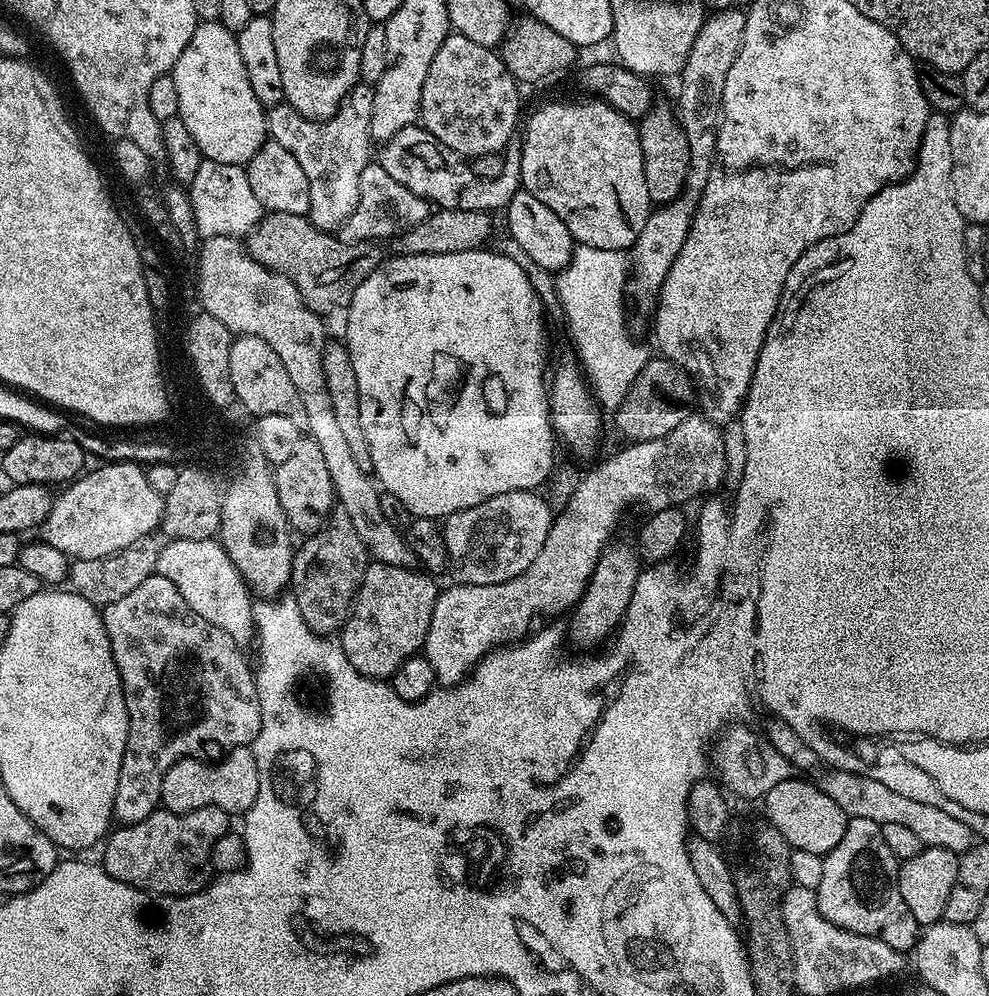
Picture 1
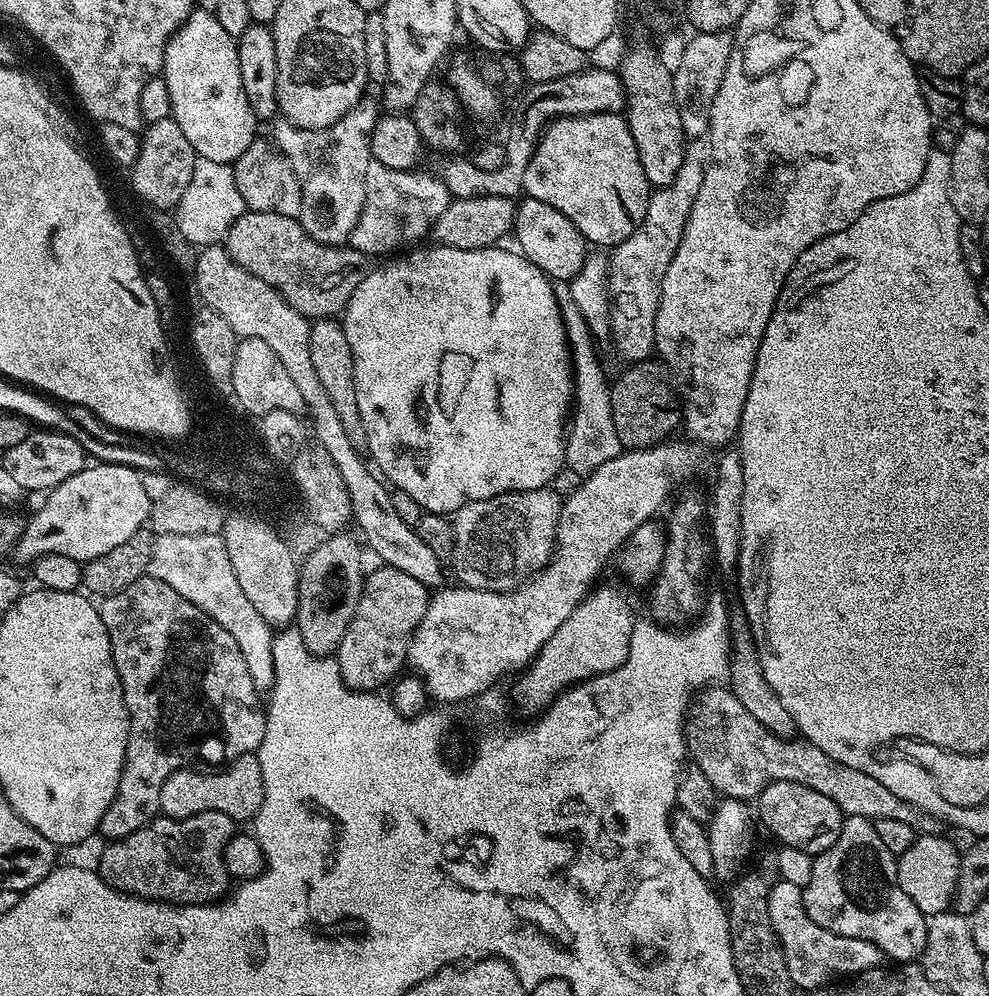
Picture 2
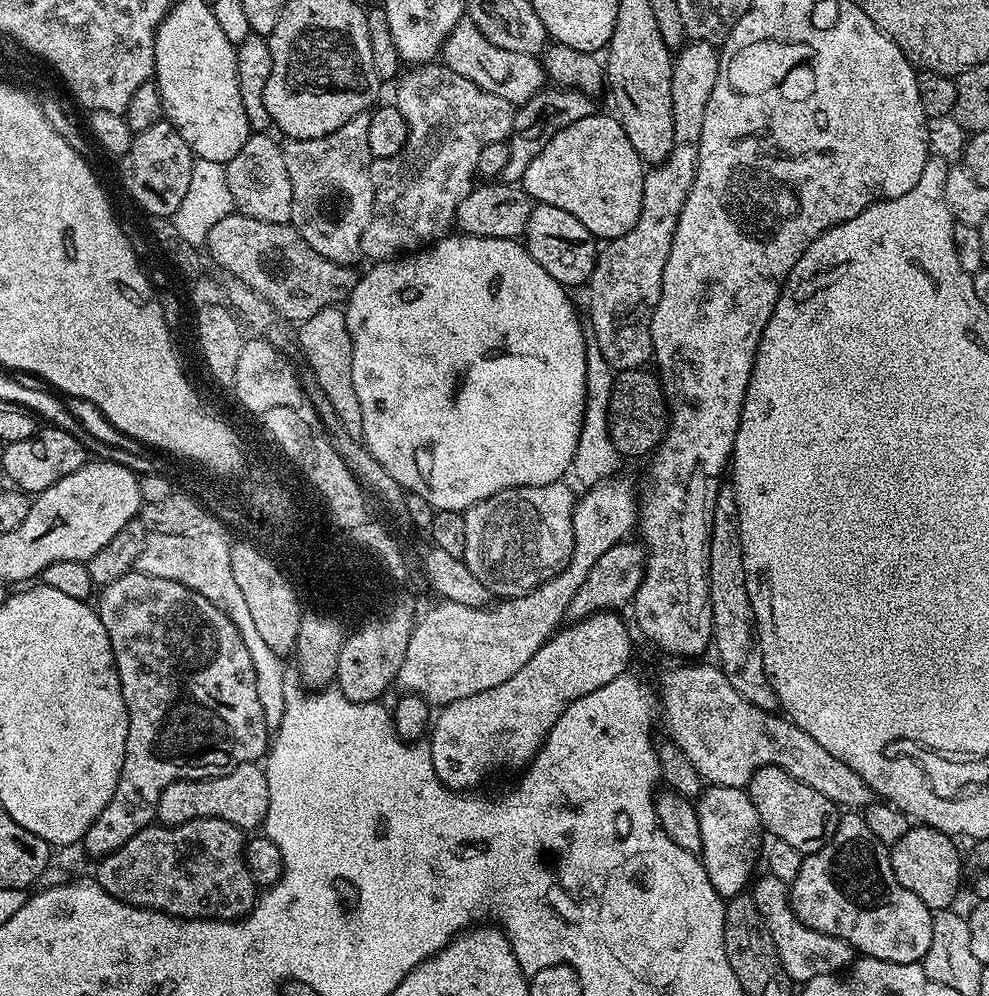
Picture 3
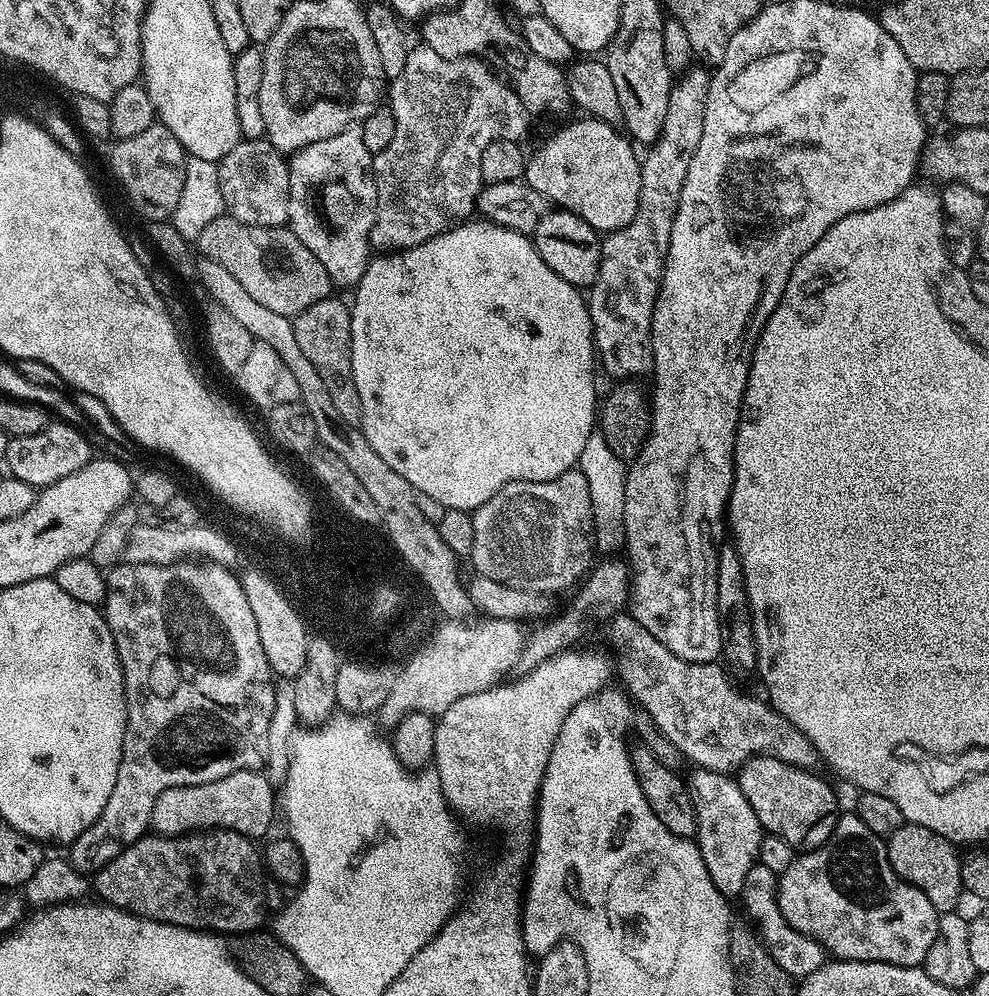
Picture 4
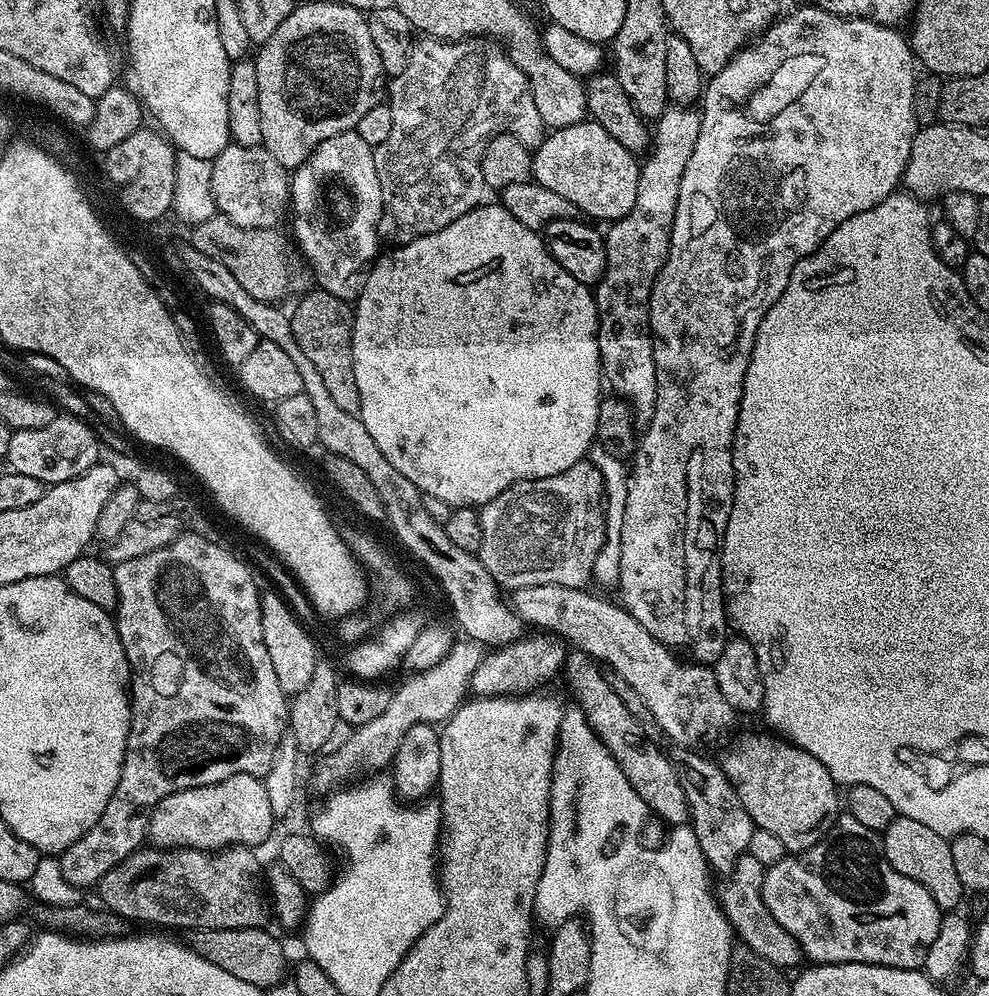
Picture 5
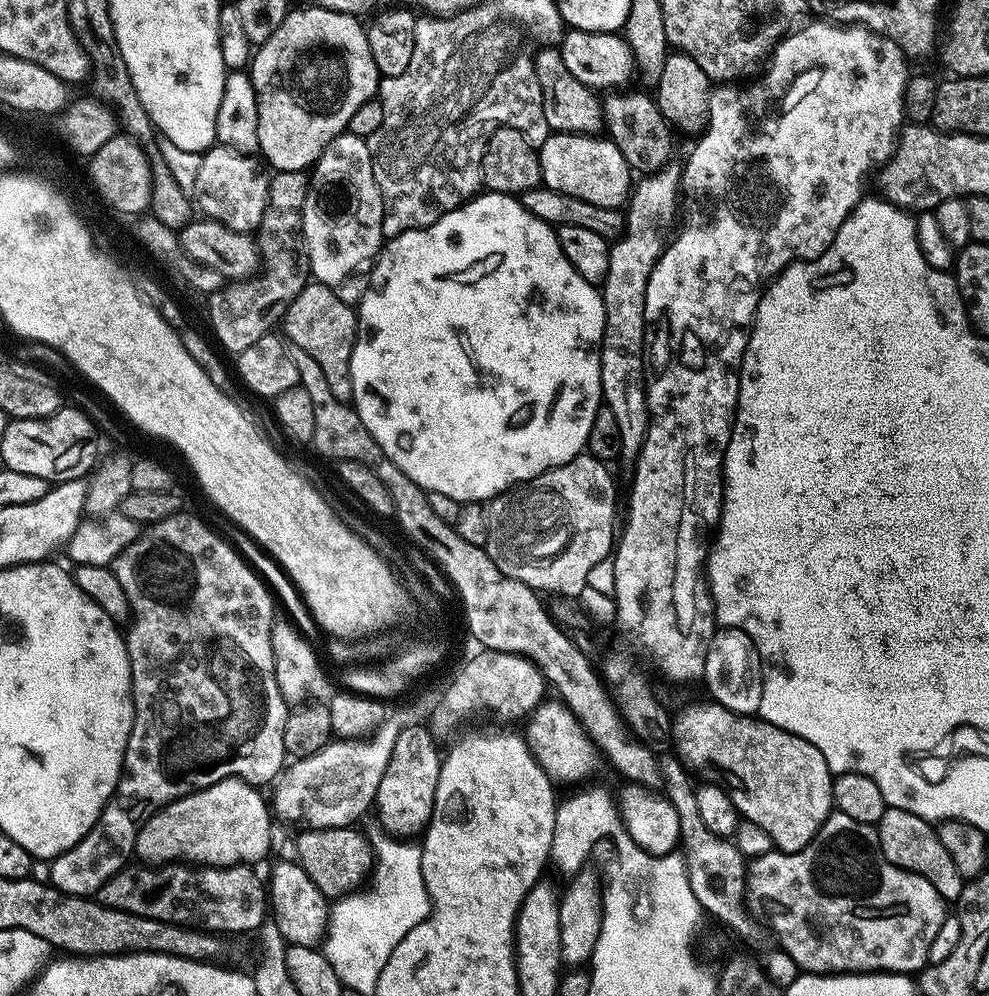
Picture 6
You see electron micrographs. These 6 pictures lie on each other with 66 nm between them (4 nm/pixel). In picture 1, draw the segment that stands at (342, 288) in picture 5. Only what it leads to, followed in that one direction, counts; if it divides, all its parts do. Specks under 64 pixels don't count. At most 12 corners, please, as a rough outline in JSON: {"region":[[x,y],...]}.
{"region":[[371,84],[328,120],[286,102],[268,136],[310,182],[307,217],[340,229],[358,206],[374,152]]}

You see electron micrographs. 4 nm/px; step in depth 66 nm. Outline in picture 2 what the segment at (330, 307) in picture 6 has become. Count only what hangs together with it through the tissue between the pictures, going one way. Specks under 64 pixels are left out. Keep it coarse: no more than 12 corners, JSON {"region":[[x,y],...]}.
{"region":[[336,318],[311,321],[310,359],[354,450],[368,451],[354,354]]}

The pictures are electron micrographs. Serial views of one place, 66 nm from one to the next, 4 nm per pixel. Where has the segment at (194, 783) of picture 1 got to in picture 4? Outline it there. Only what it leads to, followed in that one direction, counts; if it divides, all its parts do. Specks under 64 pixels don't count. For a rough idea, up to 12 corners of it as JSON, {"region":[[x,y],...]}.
{"region":[[238,770],[158,794],[161,836],[267,837],[274,785]]}

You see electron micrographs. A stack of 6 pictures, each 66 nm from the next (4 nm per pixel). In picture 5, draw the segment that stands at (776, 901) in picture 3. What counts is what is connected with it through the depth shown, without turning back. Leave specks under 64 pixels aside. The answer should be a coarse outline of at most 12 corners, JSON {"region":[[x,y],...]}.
{"region":[[743,855],[718,899],[739,943],[801,967],[794,934],[762,898],[765,865]]}

